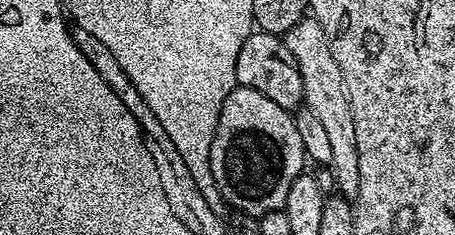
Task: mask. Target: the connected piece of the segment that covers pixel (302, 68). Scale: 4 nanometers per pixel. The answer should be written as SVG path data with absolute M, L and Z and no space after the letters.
M305 17L282 36L286 49L294 57L294 65L298 65L298 73L302 73L302 89L304 90L303 106L310 113L316 114L330 140L332 162L330 168L335 179L335 190L345 199L354 201L358 197L358 137L354 133L354 113L348 100L346 81L342 81L342 69L338 61L334 61L334 53L330 53L330 45L326 41L326 33L322 25L311 17Z

